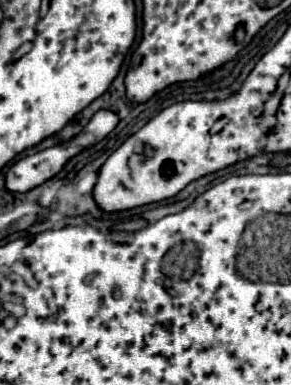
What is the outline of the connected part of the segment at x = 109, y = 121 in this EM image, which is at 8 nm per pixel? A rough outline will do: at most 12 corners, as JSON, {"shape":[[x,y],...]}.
{"shape":[[103,109],[85,125],[87,133],[97,139],[115,129],[119,117]]}

